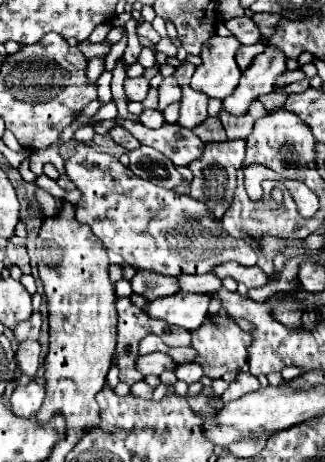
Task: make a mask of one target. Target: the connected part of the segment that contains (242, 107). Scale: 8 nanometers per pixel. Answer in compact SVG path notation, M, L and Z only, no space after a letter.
M268 45L256 61L242 73L238 87L230 97L222 101L224 111L228 111L234 117L240 117L248 111L250 103L256 101L262 95L268 95L274 89L274 81L280 73L286 71L286 57Z

